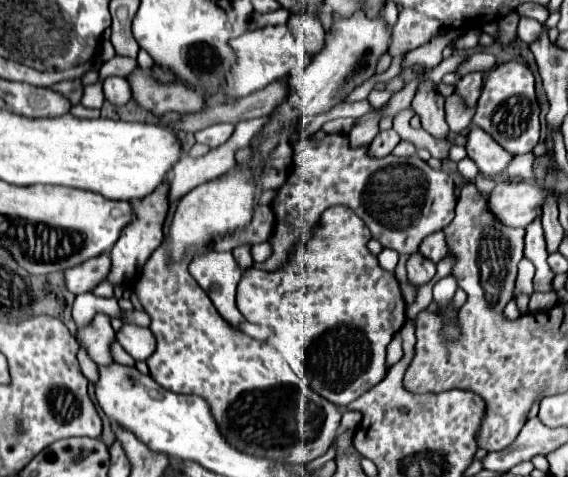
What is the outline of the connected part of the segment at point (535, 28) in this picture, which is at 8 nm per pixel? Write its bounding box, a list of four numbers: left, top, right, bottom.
[519,16,543,44]

